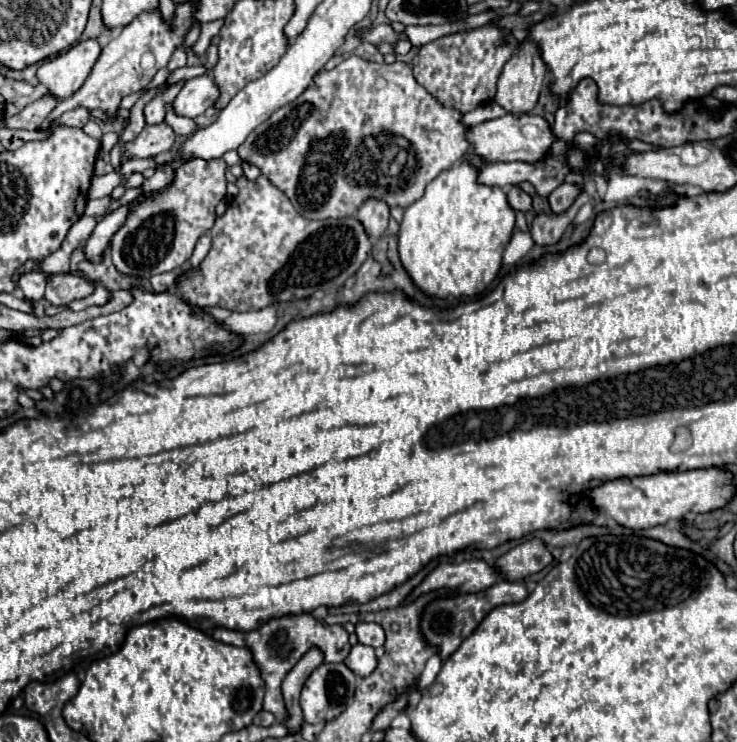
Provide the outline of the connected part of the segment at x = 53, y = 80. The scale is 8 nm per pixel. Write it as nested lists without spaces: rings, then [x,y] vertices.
[[[98,39],[80,41],[54,59],[46,59],[36,75],[40,83],[50,89],[52,95],[56,95],[58,99],[66,99],[88,79],[100,53],[102,47]]]

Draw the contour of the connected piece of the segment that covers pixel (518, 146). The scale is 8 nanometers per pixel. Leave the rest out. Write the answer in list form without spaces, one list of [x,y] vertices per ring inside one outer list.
[[[504,115],[498,119],[490,119],[480,125],[468,127],[464,137],[470,143],[470,153],[482,157],[486,163],[494,163],[494,161],[534,163],[544,157],[546,149],[554,141],[548,123],[536,115]]]

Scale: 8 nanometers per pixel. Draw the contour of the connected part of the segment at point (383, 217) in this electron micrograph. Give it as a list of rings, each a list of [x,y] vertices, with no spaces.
[[[368,199],[356,213],[356,219],[364,225],[366,235],[376,241],[388,227],[388,217],[390,217],[390,209],[386,207],[386,203],[378,203],[376,199]]]

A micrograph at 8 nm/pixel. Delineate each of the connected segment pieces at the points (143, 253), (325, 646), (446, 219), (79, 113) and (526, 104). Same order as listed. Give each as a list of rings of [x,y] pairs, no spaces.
[[[188,159],[176,171],[170,185],[146,195],[128,211],[126,223],[112,237],[112,261],[118,271],[134,279],[148,279],[156,273],[182,267],[196,241],[206,235],[216,221],[216,205],[226,195],[226,163],[222,159]]]
[[[310,613],[276,617],[276,619],[266,621],[258,629],[248,631],[248,633],[218,627],[218,629],[214,629],[212,637],[216,641],[236,645],[236,647],[248,647],[252,651],[254,663],[260,669],[260,675],[266,683],[264,709],[270,711],[276,717],[276,721],[280,721],[280,723],[286,719],[286,709],[284,709],[284,701],[282,701],[282,693],[280,693],[282,679],[304,657],[304,653],[308,653],[312,647],[318,647],[324,653],[324,663],[342,663],[346,659],[346,655],[350,653],[350,643],[348,643],[346,629],[342,625],[322,625]]]
[[[458,163],[454,165],[452,169],[448,171],[442,171],[428,187],[426,187],[426,193],[414,201],[406,211],[404,211],[404,219],[400,223],[400,233],[398,233],[398,251],[400,251],[400,261],[406,269],[406,273],[410,275],[410,279],[414,281],[414,285],[424,293],[424,295],[430,295],[430,297],[436,297],[436,299],[446,299],[448,295],[452,297],[474,297],[474,295],[480,295],[484,293],[484,289],[494,281],[494,277],[498,275],[498,269],[502,265],[502,253],[512,237],[512,229],[514,229],[514,211],[510,209],[508,201],[506,201],[506,193],[500,189],[500,187],[482,187],[478,183],[474,183],[478,171],[474,167],[470,167],[468,163]]]
[[[74,109],[74,111],[66,111],[62,113],[62,117],[58,117],[52,125],[66,125],[66,127],[82,127],[86,121],[90,119],[88,109]]]
[[[526,41],[514,55],[512,59],[504,65],[502,75],[498,79],[496,87],[496,97],[494,101],[506,109],[506,113],[528,113],[534,109],[540,89],[546,79],[546,65],[540,59],[540,51],[532,41]]]

